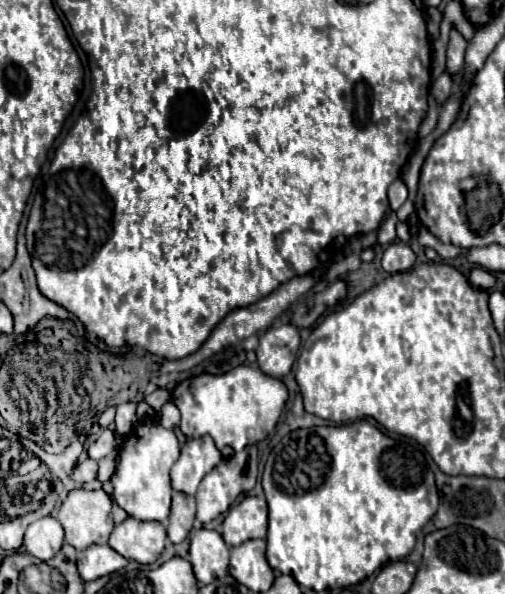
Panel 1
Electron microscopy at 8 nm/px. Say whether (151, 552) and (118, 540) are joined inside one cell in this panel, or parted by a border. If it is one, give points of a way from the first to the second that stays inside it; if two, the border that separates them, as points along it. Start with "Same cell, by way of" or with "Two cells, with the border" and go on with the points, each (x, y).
Same cell, by way of (133, 548)

